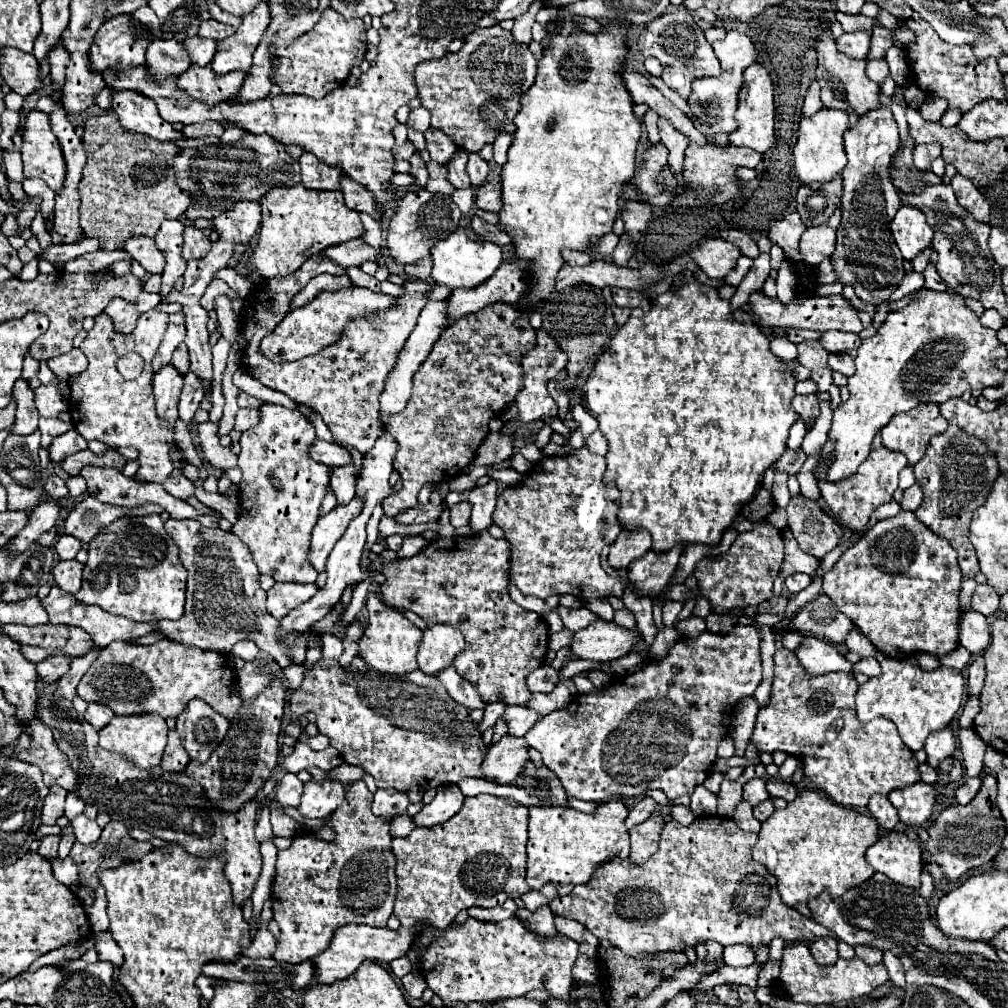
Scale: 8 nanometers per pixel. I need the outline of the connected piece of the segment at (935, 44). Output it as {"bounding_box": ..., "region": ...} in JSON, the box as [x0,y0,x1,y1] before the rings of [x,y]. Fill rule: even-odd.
{"bounding_box":[906,19,1006,111],"region":[[[906,19],[906,27],[916,33],[916,43],[906,49],[912,71],[916,75],[916,85],[940,99],[946,99],[950,107],[960,107],[962,111],[970,111],[974,105],[986,99],[1004,99],[1006,89],[1002,83],[1002,73],[996,65],[996,59],[986,59],[986,63],[978,63],[974,53],[966,45],[948,45],[944,43],[936,31],[926,21]]]}

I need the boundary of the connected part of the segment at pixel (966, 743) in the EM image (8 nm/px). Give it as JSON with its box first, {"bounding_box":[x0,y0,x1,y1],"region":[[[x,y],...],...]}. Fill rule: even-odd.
{"bounding_box":[958,729,988,781],"region":[[[960,729],[958,741],[960,741],[960,753],[962,753],[964,769],[966,769],[966,775],[962,781],[966,781],[968,777],[972,779],[974,775],[980,775],[984,767],[982,761],[984,761],[984,753],[988,745],[976,735],[974,729]]]}

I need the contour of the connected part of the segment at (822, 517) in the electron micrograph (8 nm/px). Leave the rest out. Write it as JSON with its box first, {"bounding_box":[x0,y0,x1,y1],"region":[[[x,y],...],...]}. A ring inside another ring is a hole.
{"bounding_box":[786,495,842,559],"region":[[[802,495],[792,497],[786,507],[788,527],[798,541],[800,549],[822,559],[842,539],[842,525],[836,523],[816,501]]]}

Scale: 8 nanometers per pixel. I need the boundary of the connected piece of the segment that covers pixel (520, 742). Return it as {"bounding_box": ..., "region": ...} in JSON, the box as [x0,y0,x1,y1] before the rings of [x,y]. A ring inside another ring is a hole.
{"bounding_box":[482,735,528,785],"region":[[[504,735],[498,743],[488,749],[486,763],[482,763],[482,771],[490,781],[500,785],[514,783],[516,777],[524,771],[528,763],[528,747],[524,739],[514,735]]]}

